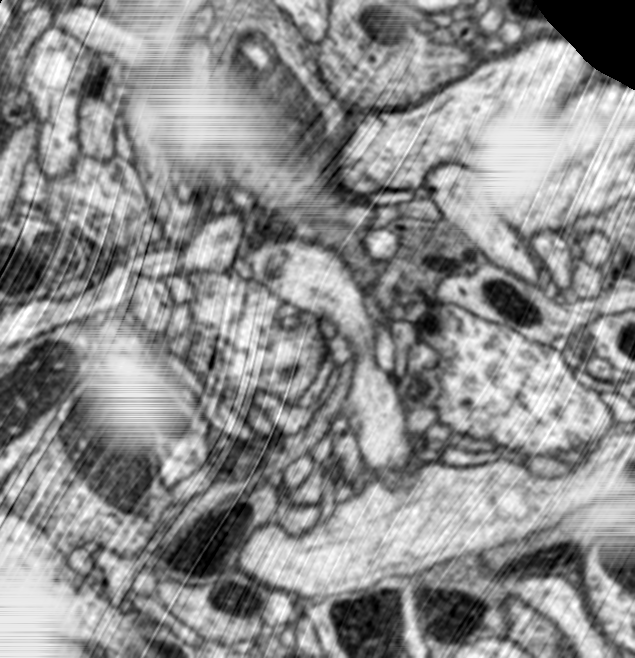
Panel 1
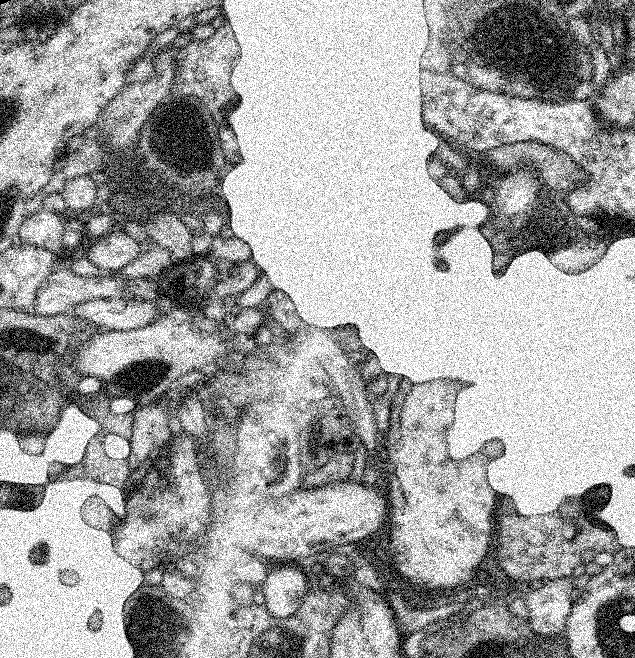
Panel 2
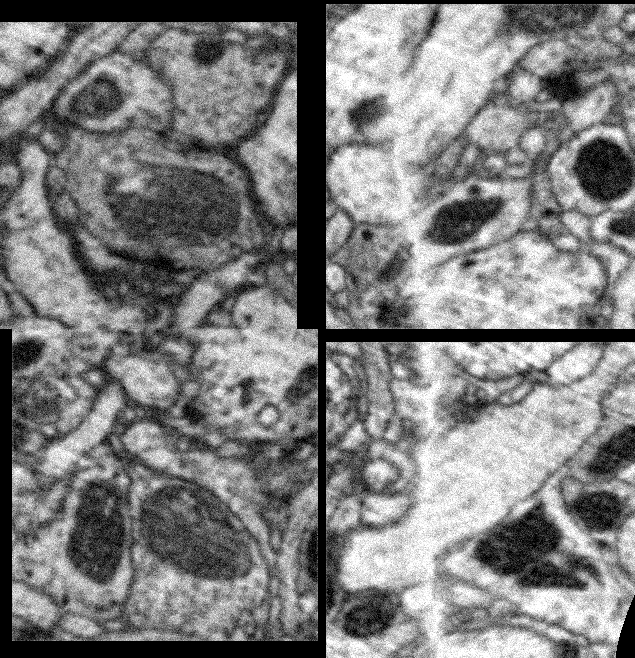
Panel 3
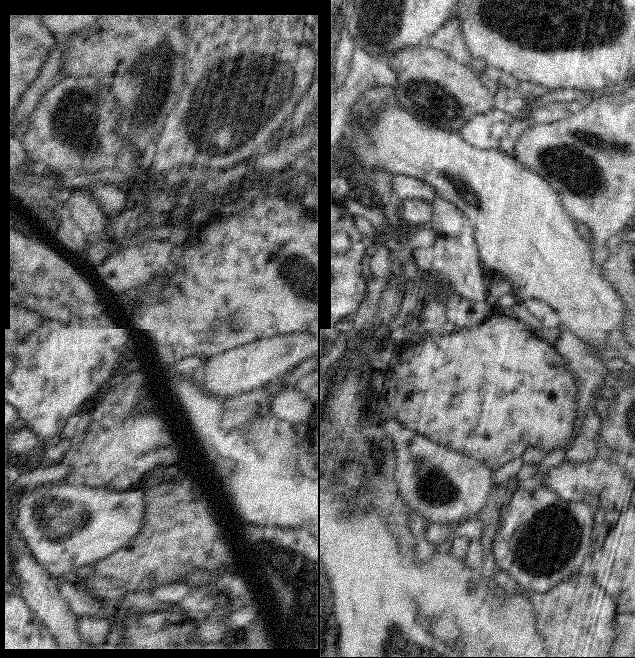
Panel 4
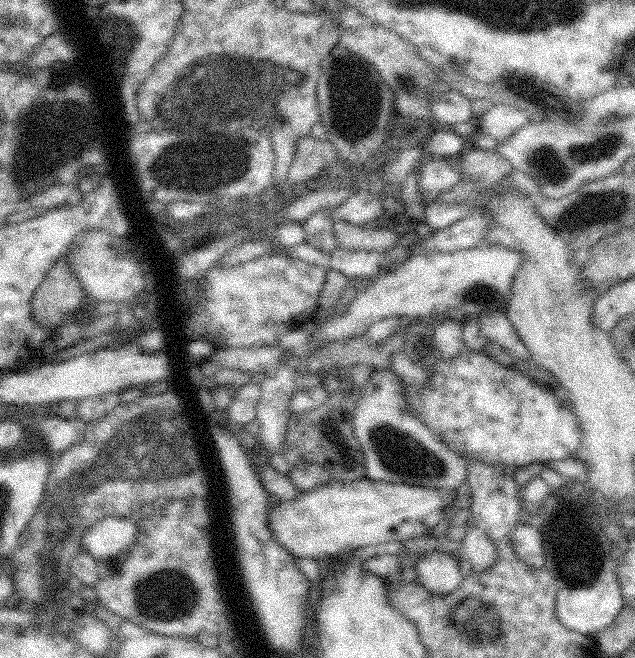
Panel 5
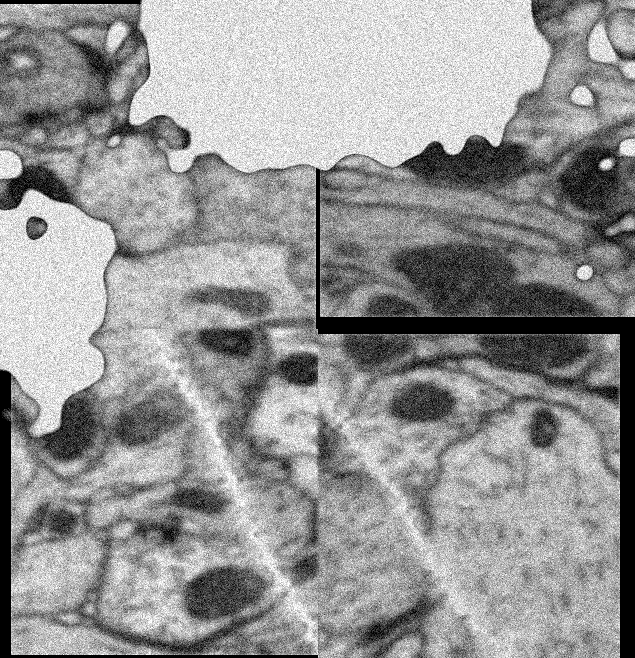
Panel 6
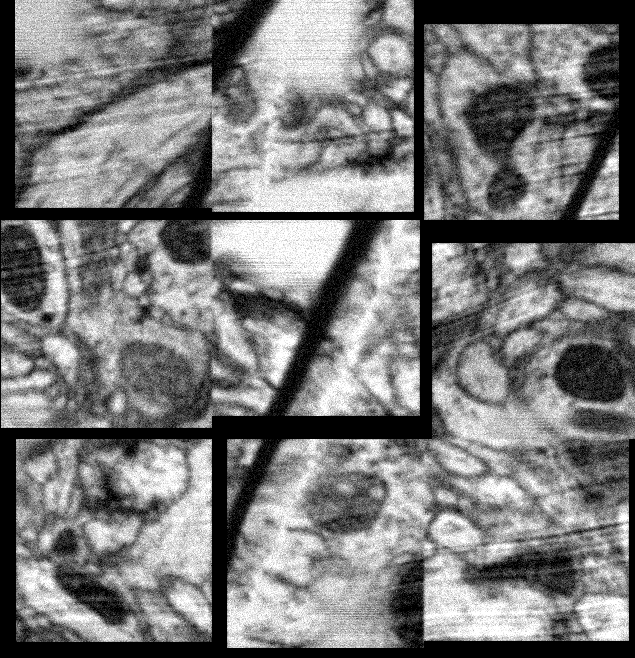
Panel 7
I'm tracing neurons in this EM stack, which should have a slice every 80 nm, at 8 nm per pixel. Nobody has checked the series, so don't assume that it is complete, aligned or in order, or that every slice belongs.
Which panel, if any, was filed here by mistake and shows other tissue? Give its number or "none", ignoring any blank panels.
6

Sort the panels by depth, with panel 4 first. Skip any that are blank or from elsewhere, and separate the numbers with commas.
4, 3, 1, 5, 2, 7

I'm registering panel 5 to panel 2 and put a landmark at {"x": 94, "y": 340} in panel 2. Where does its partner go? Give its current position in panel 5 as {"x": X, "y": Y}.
{"x": 513, "y": 242}

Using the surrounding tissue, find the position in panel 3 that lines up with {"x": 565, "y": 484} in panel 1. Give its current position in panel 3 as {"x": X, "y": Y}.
{"x": 594, "y": 371}

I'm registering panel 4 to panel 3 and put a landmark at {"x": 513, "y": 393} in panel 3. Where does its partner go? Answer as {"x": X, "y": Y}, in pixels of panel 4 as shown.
{"x": 539, "y": 318}

